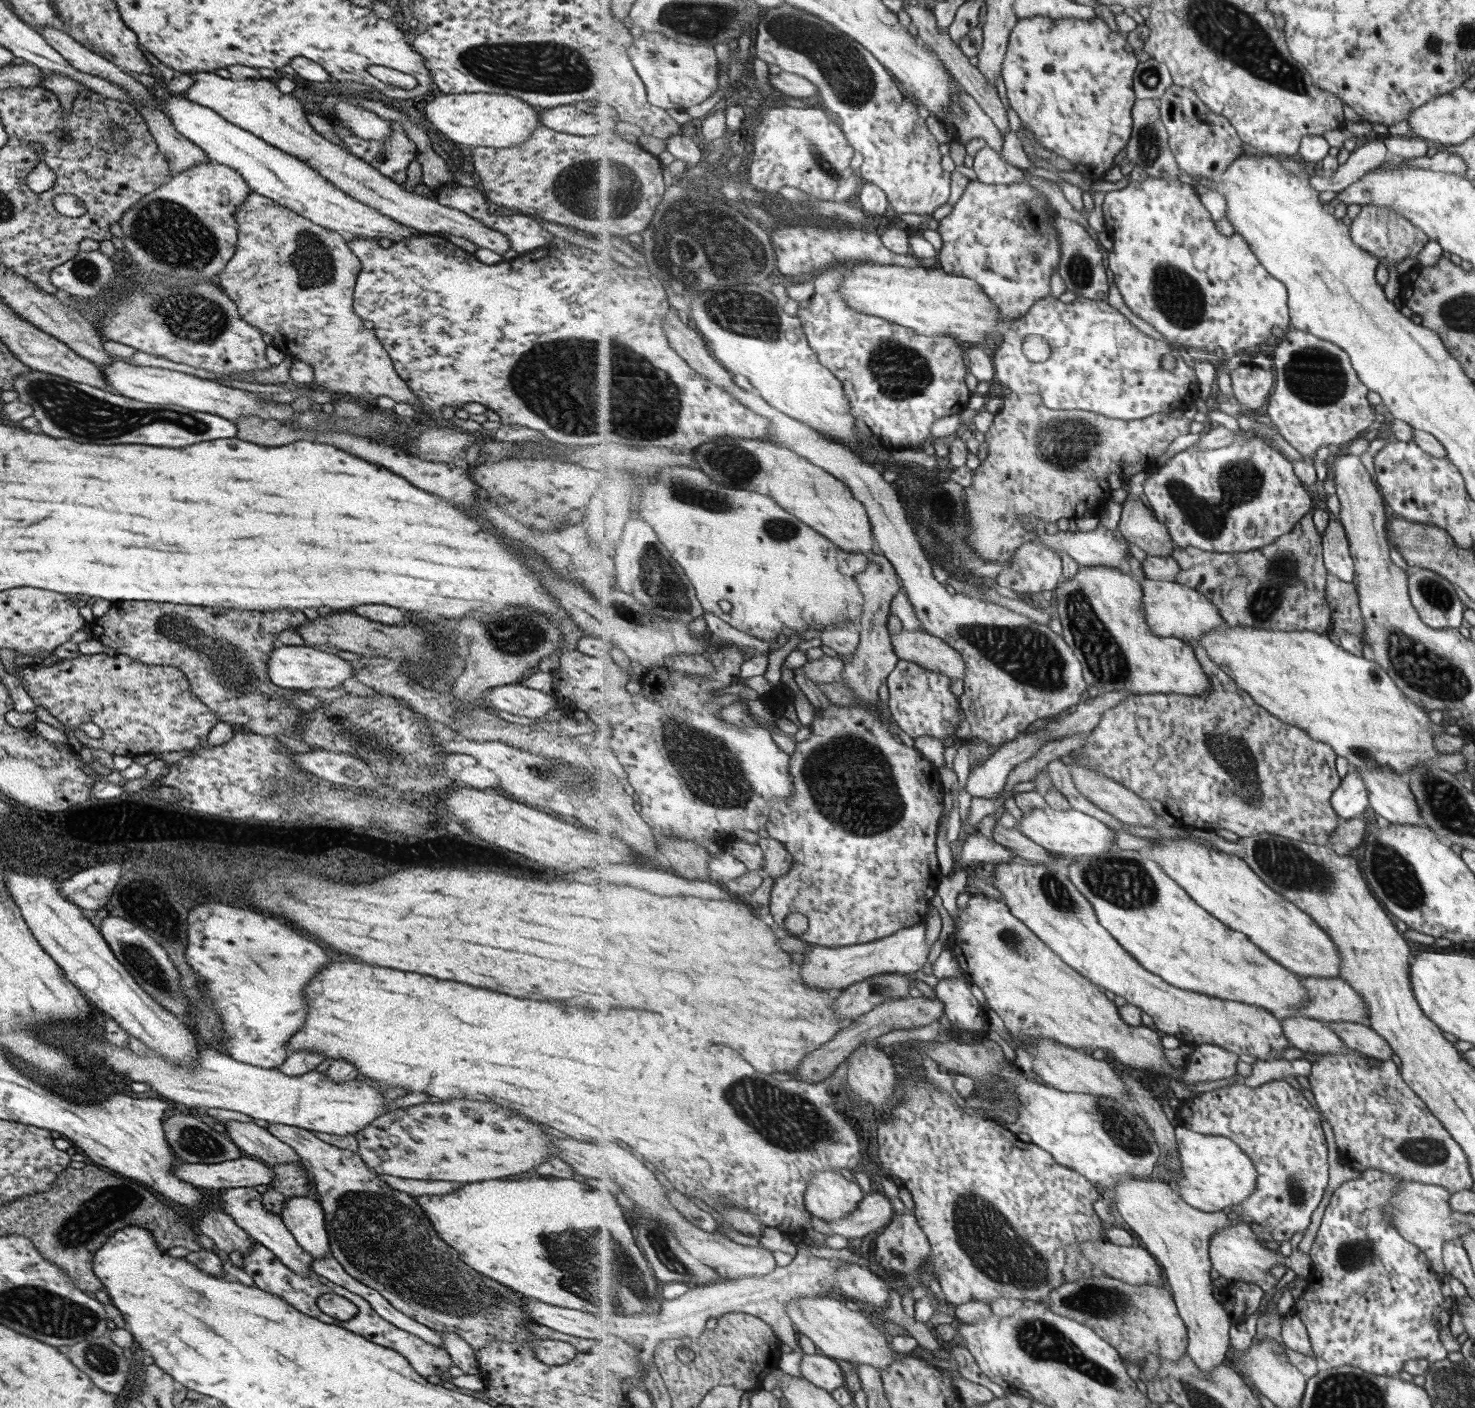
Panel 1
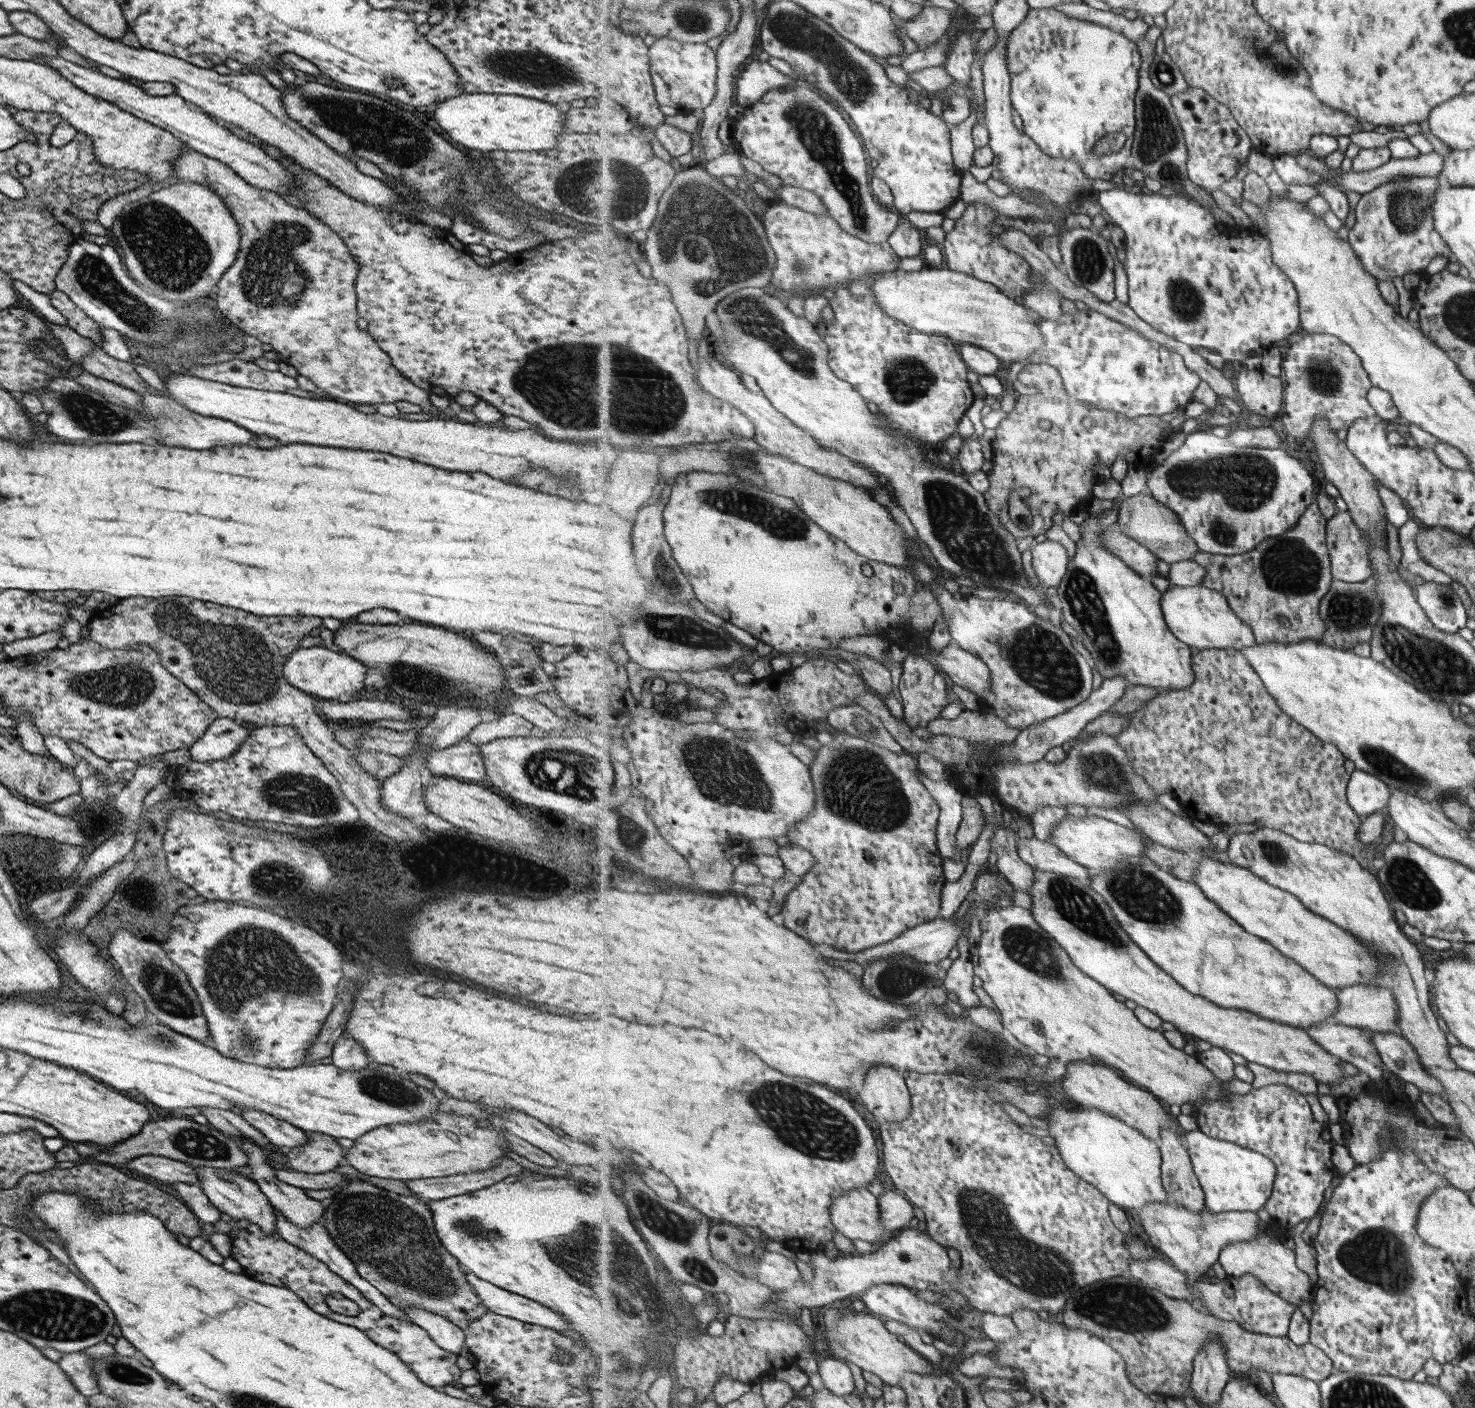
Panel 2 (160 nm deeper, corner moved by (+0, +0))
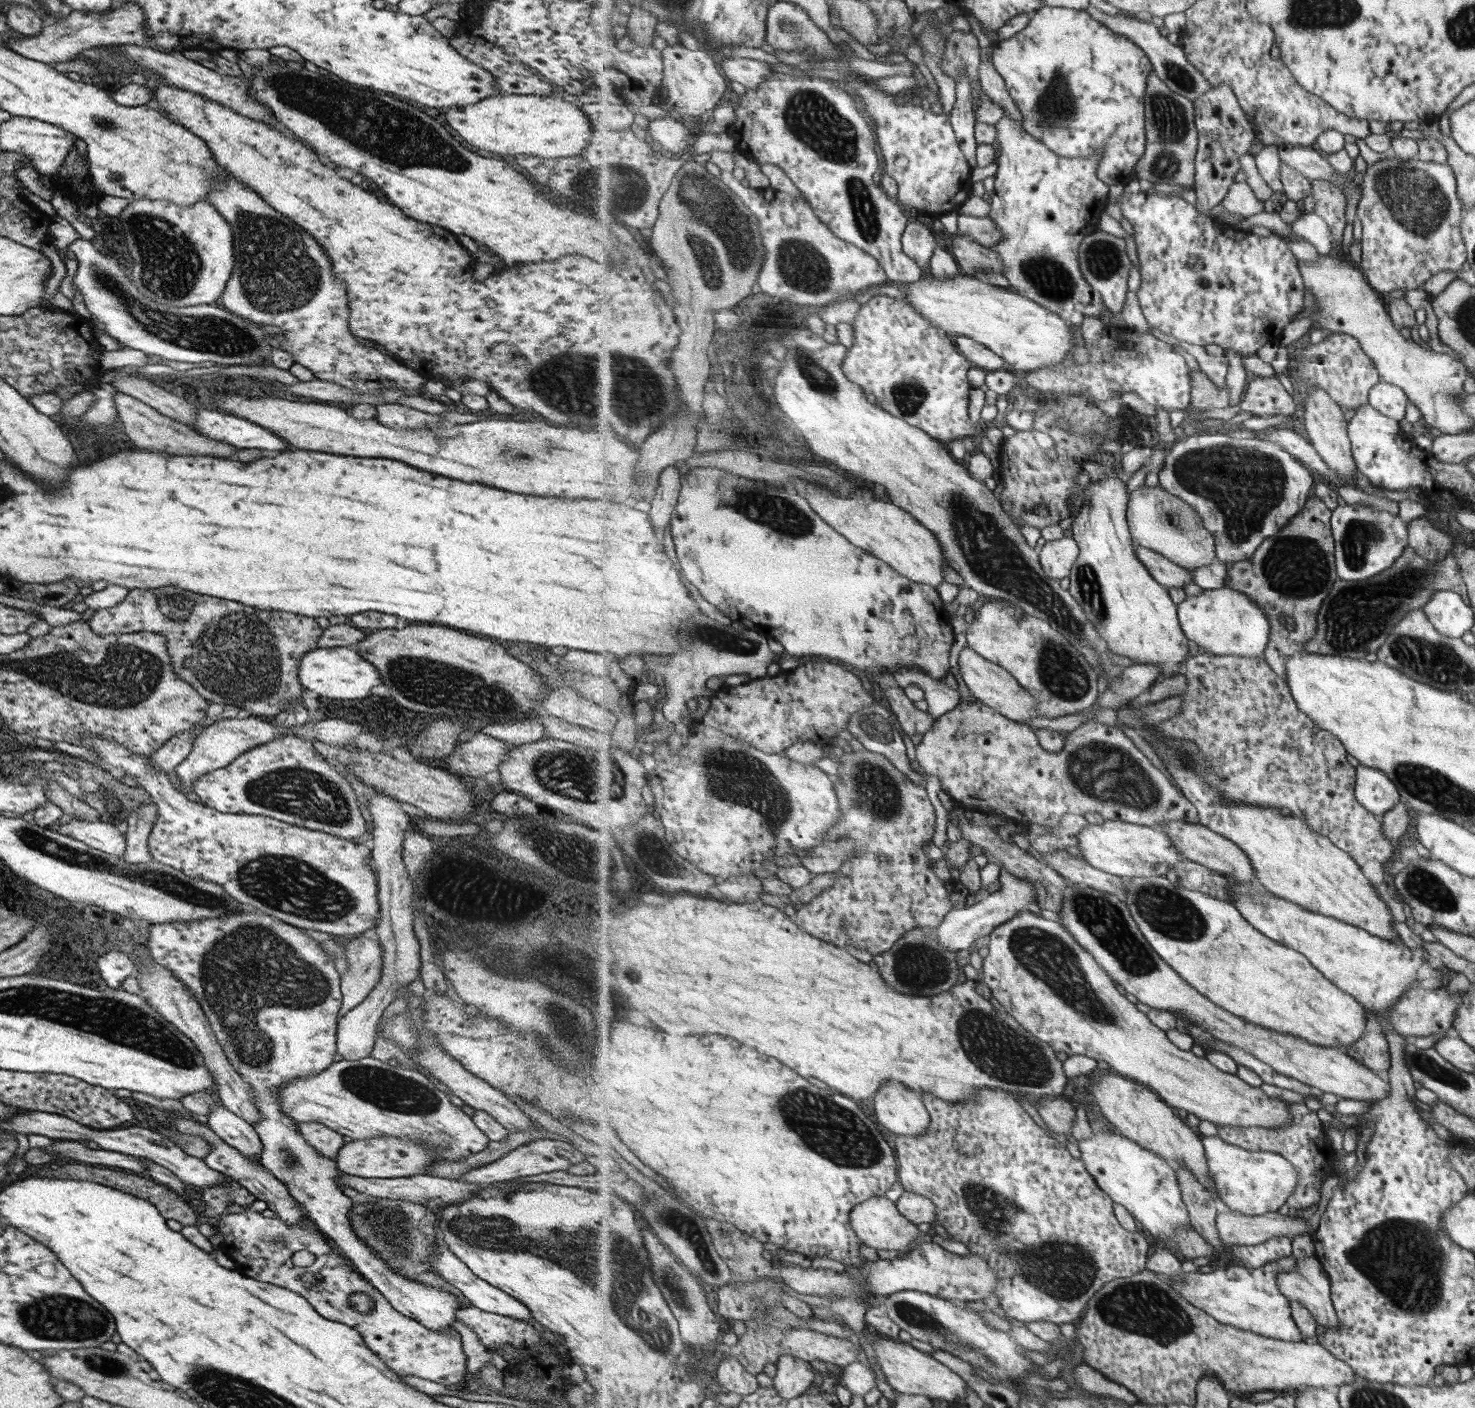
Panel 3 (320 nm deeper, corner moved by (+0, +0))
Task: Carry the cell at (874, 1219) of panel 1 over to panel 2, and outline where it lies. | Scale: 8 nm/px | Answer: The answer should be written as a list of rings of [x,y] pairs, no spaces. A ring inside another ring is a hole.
[[[885,1190],[879,1198],[883,1228],[890,1231],[909,1228],[915,1218],[914,1204],[898,1190]]]

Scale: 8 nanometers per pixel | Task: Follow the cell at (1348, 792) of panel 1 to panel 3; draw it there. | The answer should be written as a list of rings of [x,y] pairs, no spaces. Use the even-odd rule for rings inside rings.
[[[1361,764],[1356,770],[1356,795],[1359,802],[1380,819],[1403,801],[1396,782],[1384,771]]]

